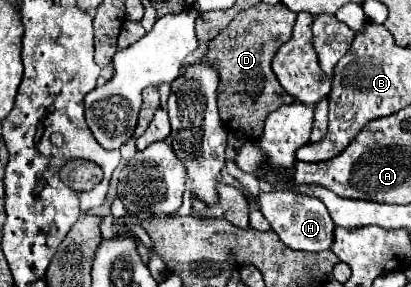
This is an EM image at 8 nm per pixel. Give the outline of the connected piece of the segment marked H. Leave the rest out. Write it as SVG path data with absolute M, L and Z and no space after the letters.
M273 189L267 193L259 195L259 209L265 215L265 219L271 223L271 229L279 235L279 239L291 247L291 249L303 249L303 251L321 251L321 249L331 249L333 245L333 231L335 225L325 209L325 205L307 195L299 195L291 189Z

